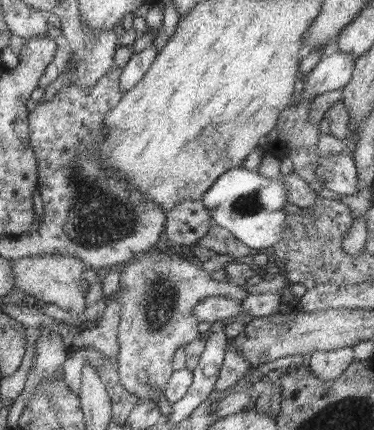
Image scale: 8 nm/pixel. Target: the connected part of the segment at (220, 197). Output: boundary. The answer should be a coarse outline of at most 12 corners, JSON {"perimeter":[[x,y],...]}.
{"perimeter":[[243,166],[201,200],[214,224],[254,252],[274,246],[289,214],[279,177]]}

